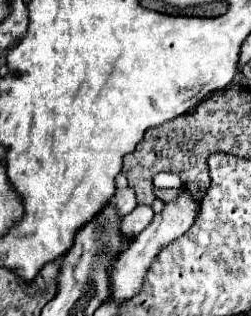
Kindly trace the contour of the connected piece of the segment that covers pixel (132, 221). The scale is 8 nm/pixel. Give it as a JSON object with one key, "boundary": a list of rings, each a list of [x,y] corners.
{"boundary":[[[139,205],[137,209],[133,209],[129,215],[123,217],[121,221],[121,231],[123,235],[131,241],[135,239],[151,221],[153,221],[153,209],[151,207],[145,207],[145,205]]]}

